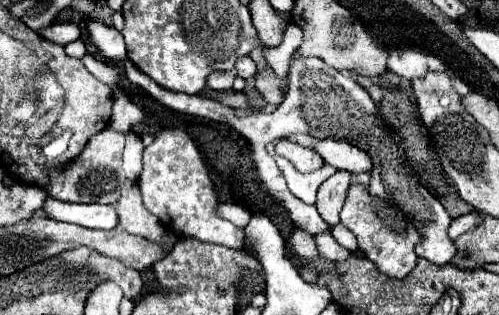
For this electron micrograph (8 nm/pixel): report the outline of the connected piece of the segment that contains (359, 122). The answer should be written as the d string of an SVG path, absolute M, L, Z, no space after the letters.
M294 52L290 58L290 84L288 84L288 94L284 98L284 102L270 114L266 112L252 112L244 118L234 116L232 108L222 106L220 102L214 102L210 98L202 98L202 96L186 96L186 94L176 94L170 92L166 88L160 88L156 82L152 82L144 72L140 72L130 60L124 62L128 80L140 88L144 88L148 94L152 94L158 102L162 102L164 106L182 112L182 114L190 114L190 116L200 116L200 118L208 118L214 122L224 122L228 126L232 126L236 132L244 136L248 140L250 149L252 150L253 159L257 168L258 176L264 186L266 192L272 194L274 200L278 200L280 204L284 204L284 208L290 212L290 218L296 226L306 228L310 234L320 234L320 232L330 232L335 240L350 251L357 250L357 239L344 228L342 223L330 228L322 216L318 214L318 210L314 206L304 204L302 200L298 200L286 186L286 180L282 176L282 172L278 170L276 162L270 158L270 154L266 152L266 145L278 138L286 138L294 132L304 132L310 134L314 138L332 138L332 140L344 140L350 144L356 144L360 150L364 150L370 158L374 168L370 170L370 184L368 184L368 192L370 196L378 196L384 198L392 204L396 204L402 212L410 214L408 218L416 222L418 232L422 234L422 242L420 246L416 246L416 254L420 258L426 258L438 266L448 264L454 254L454 242L448 238L448 226L452 222L450 214L444 210L444 206L420 184L418 176L412 172L412 168L406 164L398 144L394 142L392 132L388 130L388 126L384 124L384 120L380 118L376 104L372 102L370 94L354 80L350 78L350 74L340 72L328 64L324 64L320 58L314 56L302 56L300 52Z

